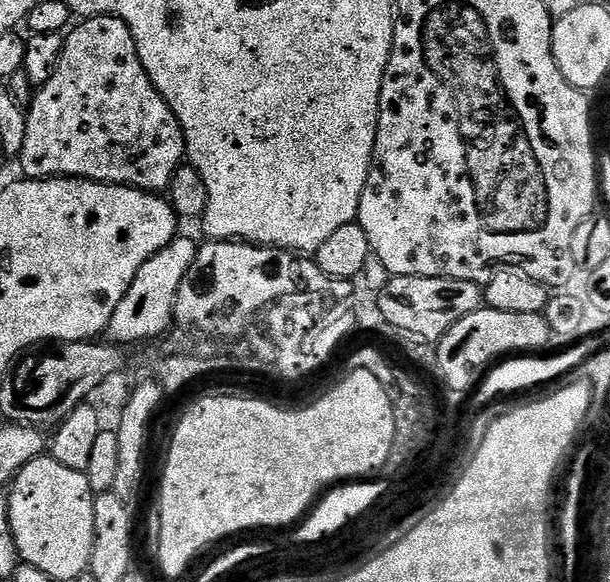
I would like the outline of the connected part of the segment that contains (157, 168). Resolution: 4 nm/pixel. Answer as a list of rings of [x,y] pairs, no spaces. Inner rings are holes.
[[[89,16],[72,27],[64,35],[65,43],[59,56],[59,64],[55,64],[55,72],[51,72],[51,80],[43,84],[33,95],[33,101],[27,107],[27,140],[23,144],[23,152],[19,155],[21,170],[26,179],[44,180],[46,178],[86,178],[92,182],[106,182],[112,186],[134,186],[136,190],[148,190],[150,192],[168,191],[175,172],[186,161],[185,137],[183,128],[171,112],[167,100],[151,84],[143,64],[139,60],[139,52],[135,48],[135,40],[131,36],[131,28],[118,18],[108,16]]]

